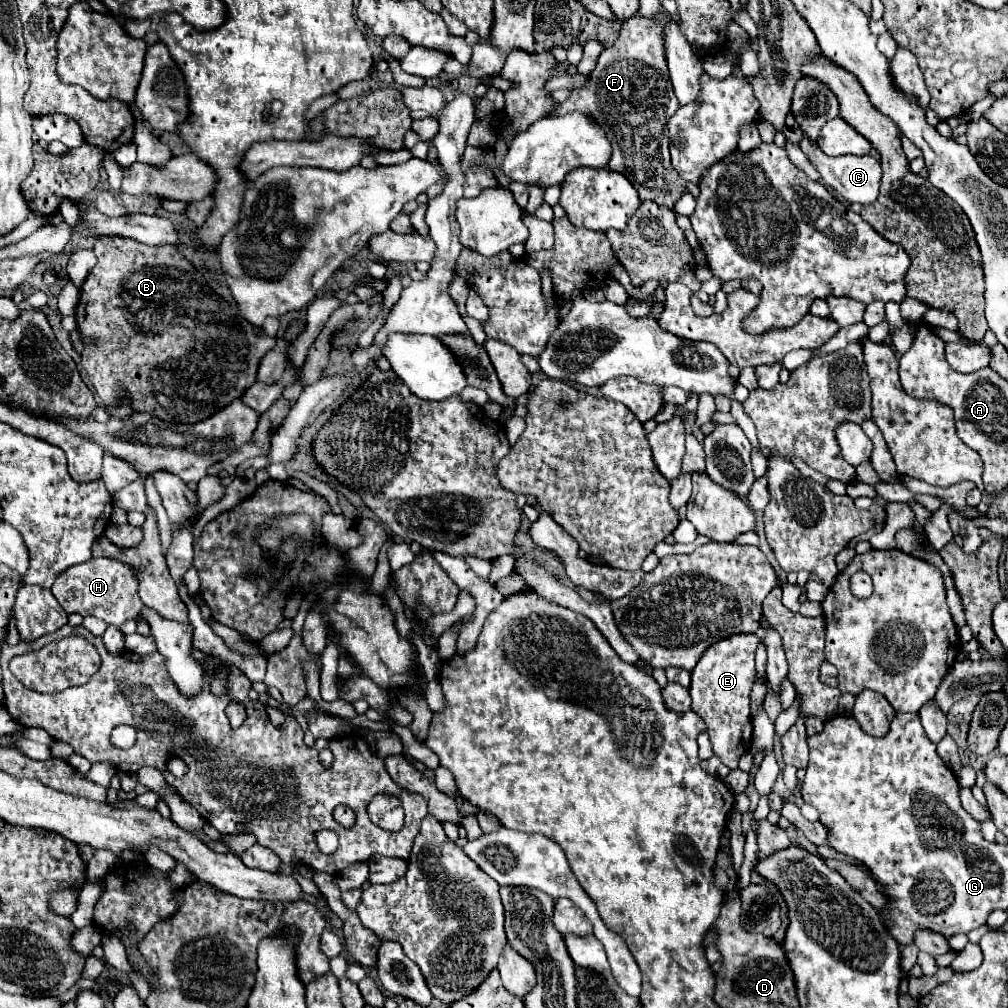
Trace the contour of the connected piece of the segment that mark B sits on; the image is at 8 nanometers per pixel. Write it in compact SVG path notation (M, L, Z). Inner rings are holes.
M101 236L101 238L97 238L97 242L93 246L93 252L97 256L97 264L91 270L89 278L79 288L81 294L79 294L75 320L77 320L77 330L81 328L81 336L83 336L83 342L85 342L85 350L81 354L81 364L83 364L85 372L87 372L93 388L97 390L103 406L113 406L113 404L117 404L121 400L127 400L133 410L147 412L147 414L157 416L157 418L161 418L165 422L195 424L195 422L207 420L217 410L229 406L233 400L237 400L237 398L241 398L245 394L245 390L255 382L259 360L267 354L267 350L271 350L275 346L275 338L267 336L259 326L253 326L251 322L241 318L241 314L237 314L237 308L231 306L229 302L225 302L207 284L203 274L199 270L195 270L195 266L175 246L145 246L145 244L141 244L137 240L131 240L131 238Z

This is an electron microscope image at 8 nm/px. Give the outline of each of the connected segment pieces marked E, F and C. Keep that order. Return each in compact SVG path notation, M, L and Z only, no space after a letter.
M735 634L721 642L709 646L701 656L695 670L691 672L691 710L699 714L705 724L713 744L715 756L735 770L739 756L747 752L751 744L751 714L749 714L749 694L755 684L755 650L759 638L755 634Z
M662 12L656 14L652 19L643 18L636 14L633 18L625 20L621 26L623 38L619 36L615 44L599 54L597 66L593 68L589 76L589 84L585 88L575 90L563 104L557 106L557 114L567 114L567 112L583 112L591 114L605 134L611 140L613 146L613 156L609 160L609 170L625 174L625 178L635 186L639 192L639 198L645 200L679 200L683 192L689 192L695 196L697 186L683 180L677 170L671 164L669 158L669 132L667 132L667 122L679 108L679 102L673 94L673 86L669 82L669 70L667 70L667 60L665 57L665 26L662 22Z
M801 130L801 134L803 134L803 138L801 138L799 148L809 158L809 162L817 168L817 172L821 176L821 182L825 186L835 190L849 204L855 204L855 202L857 204L871 204L871 202L877 200L879 182L881 182L881 164L875 156L865 154L865 156L837 156L837 158L831 158L831 156L825 156L819 150L819 146L803 130Z

